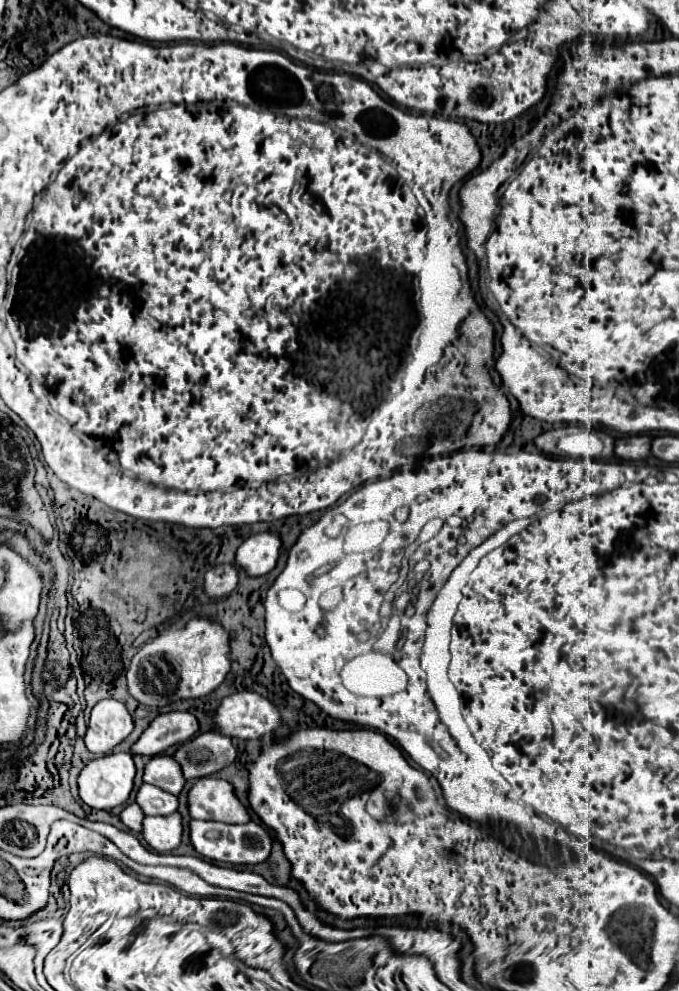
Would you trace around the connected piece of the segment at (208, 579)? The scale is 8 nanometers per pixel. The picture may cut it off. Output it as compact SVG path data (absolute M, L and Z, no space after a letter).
M219 564L211 568L203 578L203 592L209 598L225 598L237 586L239 570L233 564Z

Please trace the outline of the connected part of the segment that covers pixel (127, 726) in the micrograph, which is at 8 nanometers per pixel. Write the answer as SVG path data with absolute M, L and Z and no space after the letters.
M101 700L93 706L87 734L83 736L85 746L93 754L109 754L123 738L133 730L131 714L119 700Z

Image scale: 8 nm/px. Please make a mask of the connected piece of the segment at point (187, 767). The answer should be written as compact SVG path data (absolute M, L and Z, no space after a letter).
M203 732L181 744L173 758L181 766L183 776L187 780L195 780L211 776L229 766L237 758L237 752L229 738L215 732Z

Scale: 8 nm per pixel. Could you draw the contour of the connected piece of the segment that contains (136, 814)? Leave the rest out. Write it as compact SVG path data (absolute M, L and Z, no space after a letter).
M129 804L121 814L119 814L121 822L131 830L131 832L137 832L139 834L139 828L141 828L141 822L143 822L143 812L139 812L139 806L137 804Z

